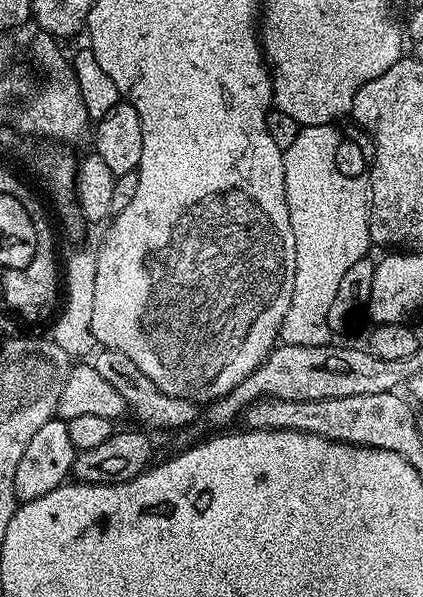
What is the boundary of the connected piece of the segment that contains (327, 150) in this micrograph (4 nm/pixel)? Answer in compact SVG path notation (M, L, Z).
M335 123L301 127L288 148L283 149L284 189L290 214L290 230L294 236L294 263L291 265L293 278L290 304L280 323L279 339L294 346L322 346L333 339L331 336L334 334L326 323L326 317L340 276L346 274L354 262L369 255L368 189L361 177L346 178L346 174L338 174L334 166L334 154L342 143L342 136L336 127Z

